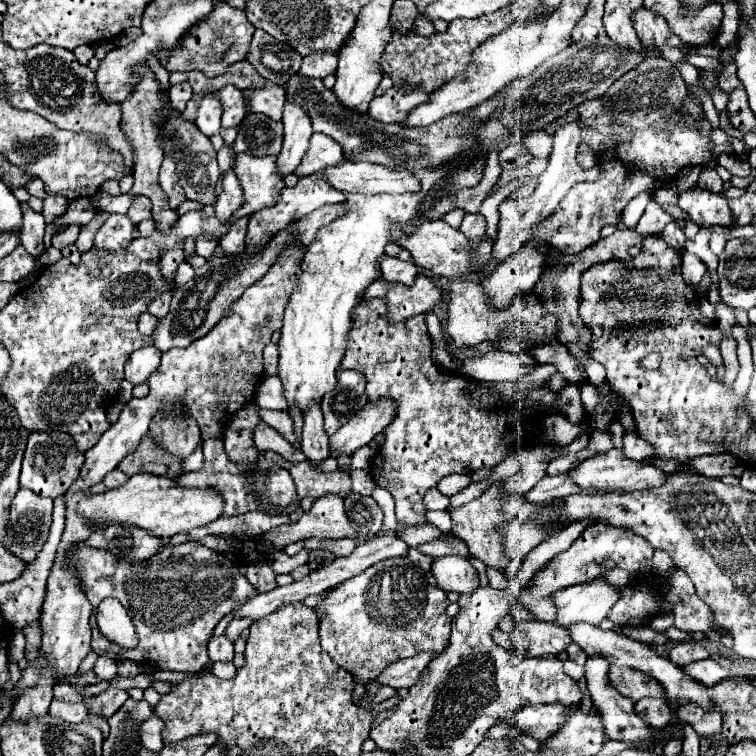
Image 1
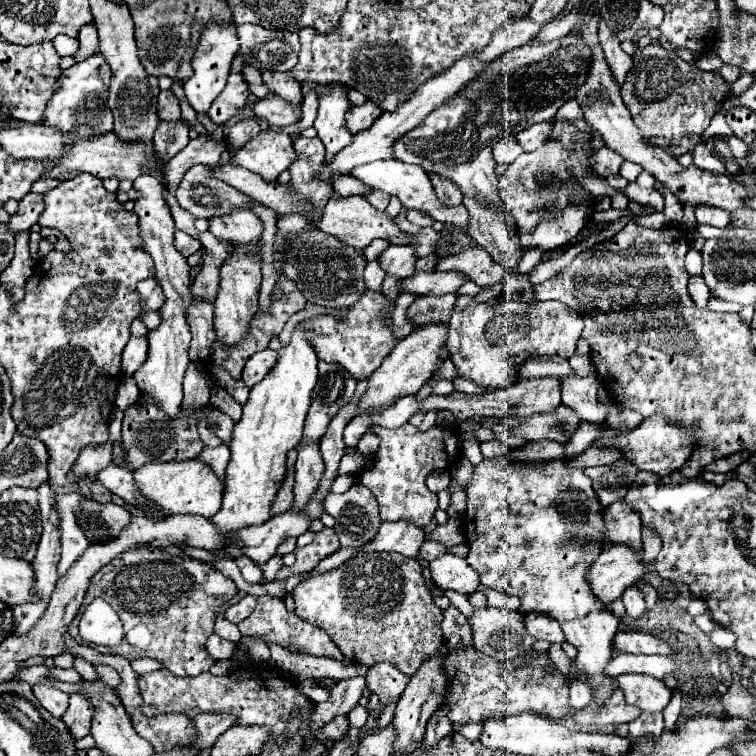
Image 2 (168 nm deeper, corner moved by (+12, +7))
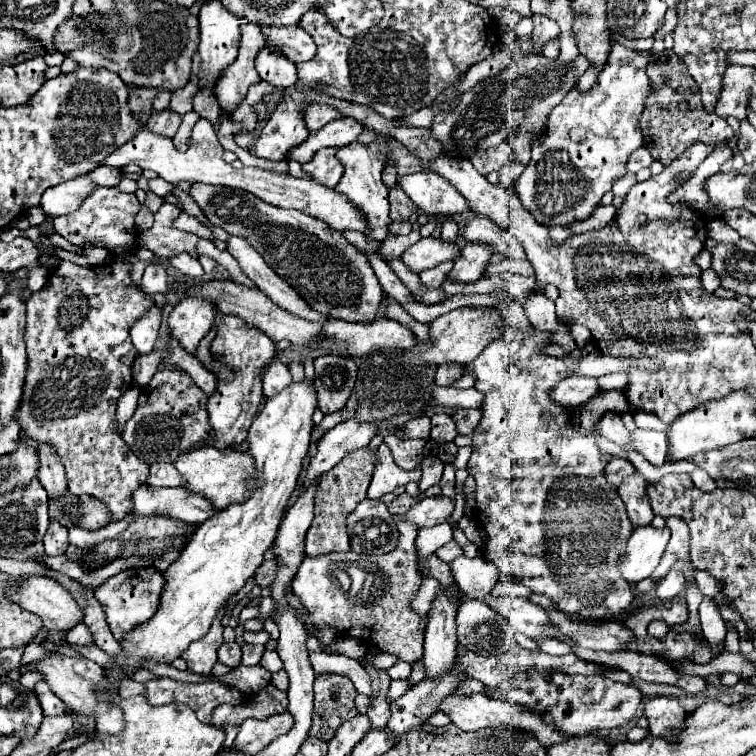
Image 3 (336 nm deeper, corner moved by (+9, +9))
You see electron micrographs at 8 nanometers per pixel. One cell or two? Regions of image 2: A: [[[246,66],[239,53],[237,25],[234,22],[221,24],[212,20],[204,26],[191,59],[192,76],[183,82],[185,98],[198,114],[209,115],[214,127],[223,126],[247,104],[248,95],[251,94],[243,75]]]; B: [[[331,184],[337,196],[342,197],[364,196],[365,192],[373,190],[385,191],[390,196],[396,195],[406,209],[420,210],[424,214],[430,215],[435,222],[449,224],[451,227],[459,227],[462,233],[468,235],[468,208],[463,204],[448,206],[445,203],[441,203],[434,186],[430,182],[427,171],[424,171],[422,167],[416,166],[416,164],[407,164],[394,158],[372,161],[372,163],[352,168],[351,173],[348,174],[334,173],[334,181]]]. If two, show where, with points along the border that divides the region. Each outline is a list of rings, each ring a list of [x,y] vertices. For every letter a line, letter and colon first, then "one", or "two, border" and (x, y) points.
A: two, border (238, 51), (232, 59), (225, 85), (213, 99), (207, 113)
B: two, border (351, 173), (355, 178), (358, 178), (373, 189)

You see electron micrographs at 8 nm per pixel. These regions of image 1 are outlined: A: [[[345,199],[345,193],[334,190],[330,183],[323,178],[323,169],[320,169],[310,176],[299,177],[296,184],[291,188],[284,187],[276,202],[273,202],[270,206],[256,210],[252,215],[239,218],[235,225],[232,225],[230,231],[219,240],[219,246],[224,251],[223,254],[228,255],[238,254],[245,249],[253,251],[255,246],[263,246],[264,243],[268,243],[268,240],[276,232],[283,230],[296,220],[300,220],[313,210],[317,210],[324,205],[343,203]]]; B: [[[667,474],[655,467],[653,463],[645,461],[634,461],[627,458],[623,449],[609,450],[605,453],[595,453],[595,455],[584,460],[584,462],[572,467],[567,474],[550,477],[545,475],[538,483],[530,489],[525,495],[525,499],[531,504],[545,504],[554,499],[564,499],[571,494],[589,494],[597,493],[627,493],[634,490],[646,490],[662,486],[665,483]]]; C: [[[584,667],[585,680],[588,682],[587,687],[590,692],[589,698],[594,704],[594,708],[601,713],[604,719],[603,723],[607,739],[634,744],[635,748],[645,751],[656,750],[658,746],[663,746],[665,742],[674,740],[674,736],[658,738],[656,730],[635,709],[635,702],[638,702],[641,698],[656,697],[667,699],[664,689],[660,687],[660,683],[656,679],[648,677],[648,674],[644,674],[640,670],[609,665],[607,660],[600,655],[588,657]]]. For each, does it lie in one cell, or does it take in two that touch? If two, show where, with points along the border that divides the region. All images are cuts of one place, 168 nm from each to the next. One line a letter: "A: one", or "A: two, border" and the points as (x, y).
A: two, border (249, 215), (245, 236), (247, 248)
B: two, border (567, 474), (566, 476), (579, 488), (585, 491), (589, 489), (592, 492)
C: two, border (609, 665), (607, 682), (634, 702)

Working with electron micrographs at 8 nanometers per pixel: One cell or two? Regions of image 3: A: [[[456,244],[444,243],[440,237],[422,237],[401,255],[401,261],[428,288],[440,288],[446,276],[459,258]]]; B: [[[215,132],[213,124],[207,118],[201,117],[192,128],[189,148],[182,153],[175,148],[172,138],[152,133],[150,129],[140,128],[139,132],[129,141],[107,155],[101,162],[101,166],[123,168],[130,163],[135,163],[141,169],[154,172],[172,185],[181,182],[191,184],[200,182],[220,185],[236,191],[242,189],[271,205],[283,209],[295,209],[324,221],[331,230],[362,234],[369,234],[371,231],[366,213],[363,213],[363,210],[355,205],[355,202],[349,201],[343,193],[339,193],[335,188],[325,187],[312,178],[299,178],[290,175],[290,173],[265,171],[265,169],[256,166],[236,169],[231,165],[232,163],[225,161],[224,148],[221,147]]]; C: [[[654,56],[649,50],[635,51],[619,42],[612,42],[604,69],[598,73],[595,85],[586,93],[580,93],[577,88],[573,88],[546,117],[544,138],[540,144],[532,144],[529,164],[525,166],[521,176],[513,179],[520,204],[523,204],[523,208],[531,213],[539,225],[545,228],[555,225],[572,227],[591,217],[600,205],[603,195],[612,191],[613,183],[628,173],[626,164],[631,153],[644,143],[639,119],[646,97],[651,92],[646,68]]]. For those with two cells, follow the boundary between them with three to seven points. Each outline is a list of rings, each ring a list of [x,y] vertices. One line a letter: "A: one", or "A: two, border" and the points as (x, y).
A: two, border (453, 262), (445, 260), (417, 274)
B: one
C: one

